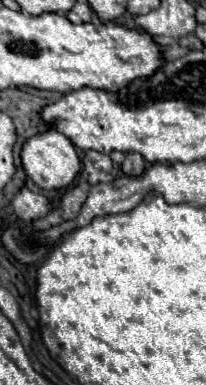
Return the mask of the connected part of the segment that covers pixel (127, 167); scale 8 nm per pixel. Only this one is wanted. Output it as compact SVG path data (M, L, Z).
M127 152L121 168L123 168L123 172L125 172L127 176L141 176L141 174L145 172L145 160L143 160L143 156L137 154L137 152Z

